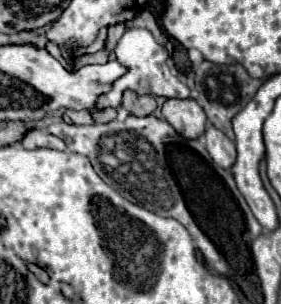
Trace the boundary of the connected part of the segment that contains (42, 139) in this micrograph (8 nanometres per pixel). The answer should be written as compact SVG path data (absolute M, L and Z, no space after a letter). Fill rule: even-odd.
M27 129L27 133L23 135L23 139L19 141L25 149L39 149L39 147L51 147L51 149L59 149L59 151L65 151L65 143L51 135L51 133L45 133L41 129Z

